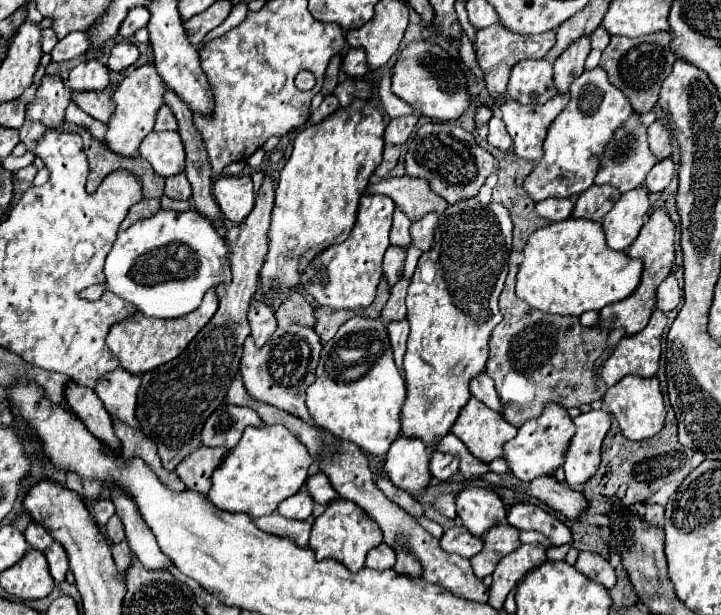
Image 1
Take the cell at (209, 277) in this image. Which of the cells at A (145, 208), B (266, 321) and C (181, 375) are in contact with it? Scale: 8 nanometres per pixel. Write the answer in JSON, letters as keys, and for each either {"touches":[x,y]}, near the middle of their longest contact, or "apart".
{"A":{"touches":[139,219]},"B":"apart","C":{"touches":[228,261]}}

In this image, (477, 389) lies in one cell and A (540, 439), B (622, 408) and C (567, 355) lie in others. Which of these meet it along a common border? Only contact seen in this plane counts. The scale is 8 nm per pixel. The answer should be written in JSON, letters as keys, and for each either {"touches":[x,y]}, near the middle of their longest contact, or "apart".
{"A":"apart","B":"apart","C":{"touches":[492,380]}}

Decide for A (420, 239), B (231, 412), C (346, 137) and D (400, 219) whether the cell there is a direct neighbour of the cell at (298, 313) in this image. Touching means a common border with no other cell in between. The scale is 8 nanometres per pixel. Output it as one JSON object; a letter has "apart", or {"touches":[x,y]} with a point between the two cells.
{"A":"apart","B":"apart","C":{"touches":[284,299]},"D":"apart"}

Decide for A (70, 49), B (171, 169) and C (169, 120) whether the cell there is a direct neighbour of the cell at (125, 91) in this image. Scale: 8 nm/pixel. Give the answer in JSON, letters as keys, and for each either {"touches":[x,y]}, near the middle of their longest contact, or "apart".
{"A":"apart","B":{"touches":[142,140]},"C":{"touches":[155,115]}}

